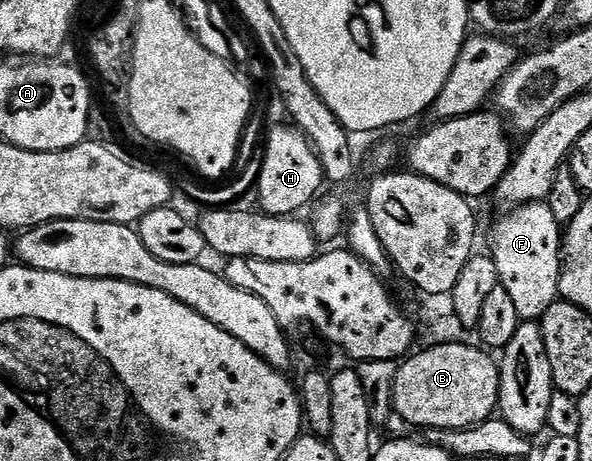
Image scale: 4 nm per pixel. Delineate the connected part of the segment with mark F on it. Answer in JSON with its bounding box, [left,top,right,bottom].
[491,201,563,322]

